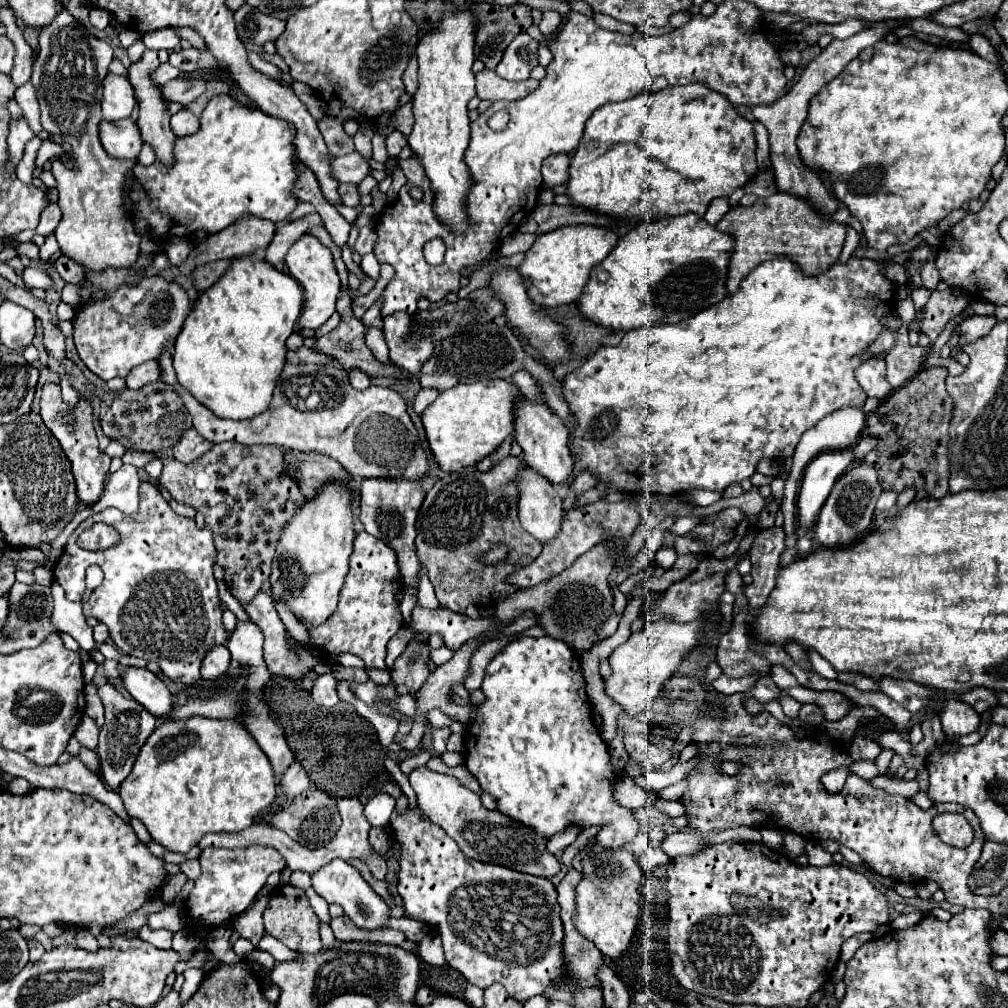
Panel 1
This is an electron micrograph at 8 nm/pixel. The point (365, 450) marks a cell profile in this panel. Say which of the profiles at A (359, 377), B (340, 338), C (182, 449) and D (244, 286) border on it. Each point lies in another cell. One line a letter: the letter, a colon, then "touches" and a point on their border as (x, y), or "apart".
A: touches (354, 387)
B: touches (340, 365)
C: touches (202, 435)
D: touches (208, 407)

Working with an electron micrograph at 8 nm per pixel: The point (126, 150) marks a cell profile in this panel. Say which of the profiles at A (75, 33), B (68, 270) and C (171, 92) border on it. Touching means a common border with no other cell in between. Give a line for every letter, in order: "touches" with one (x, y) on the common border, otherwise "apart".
A: touches (105, 149)
B: apart
C: apart

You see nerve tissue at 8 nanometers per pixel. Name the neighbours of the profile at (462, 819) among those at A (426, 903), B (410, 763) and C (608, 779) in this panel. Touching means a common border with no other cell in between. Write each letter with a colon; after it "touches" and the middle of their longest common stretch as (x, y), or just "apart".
A: touches (471, 856)
B: touches (415, 768)
C: touches (522, 823)

